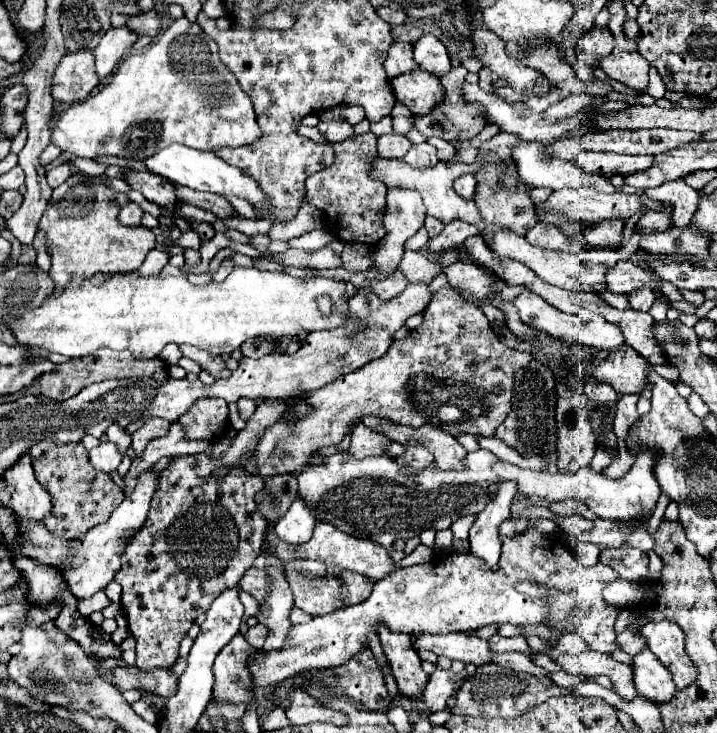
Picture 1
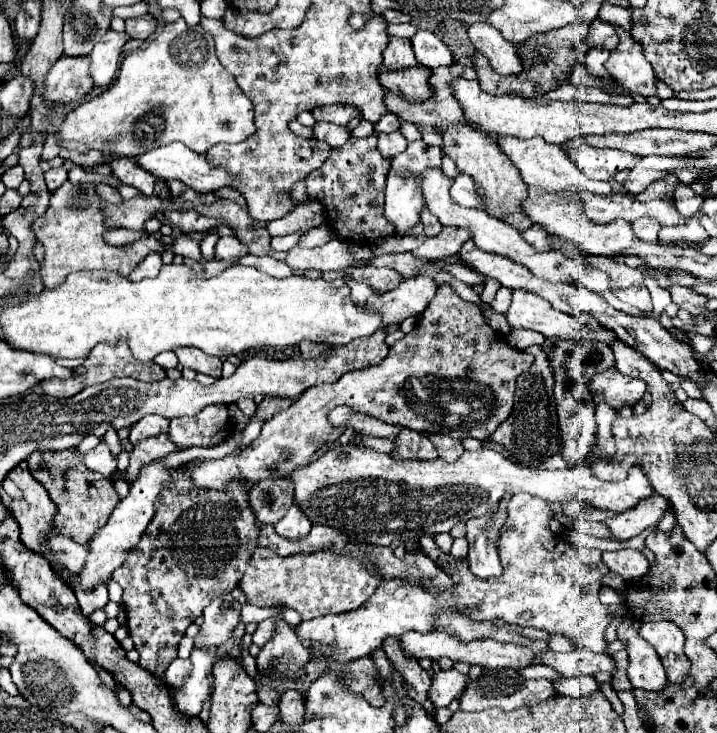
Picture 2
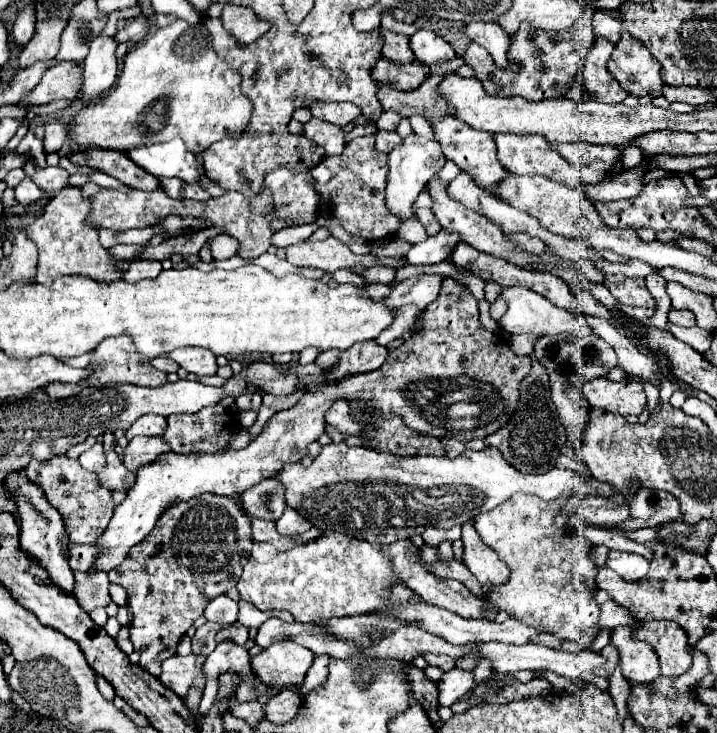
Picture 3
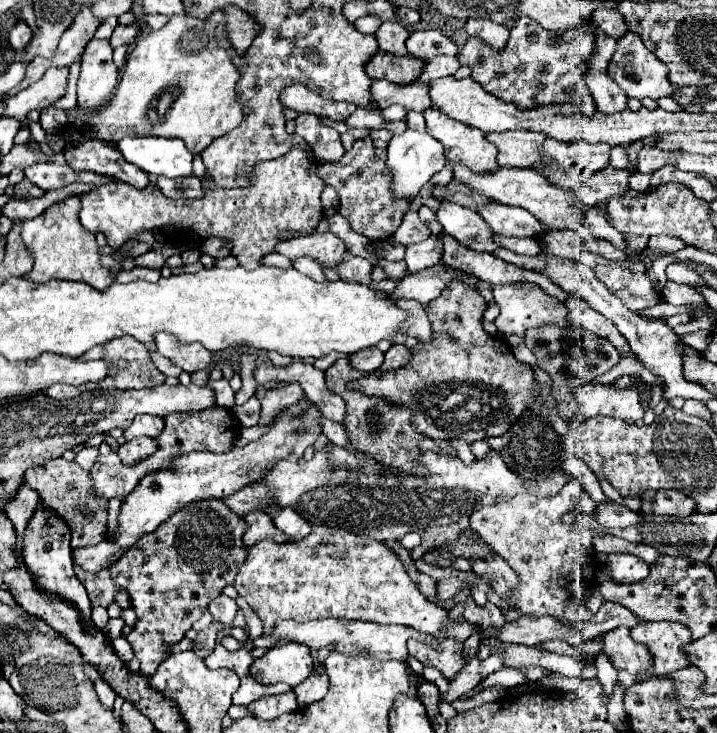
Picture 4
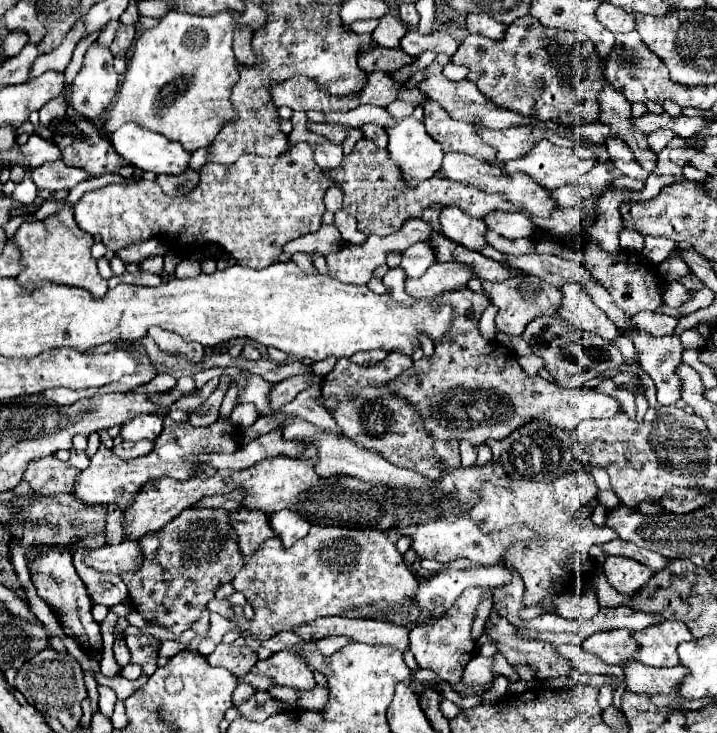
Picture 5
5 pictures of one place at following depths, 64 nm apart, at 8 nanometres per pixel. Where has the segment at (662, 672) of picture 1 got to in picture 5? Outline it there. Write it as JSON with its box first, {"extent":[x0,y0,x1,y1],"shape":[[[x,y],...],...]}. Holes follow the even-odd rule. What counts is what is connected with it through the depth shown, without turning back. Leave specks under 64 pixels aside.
{"extent":[582,630,636,666],"shape":[[[604,630],[588,636],[582,642],[582,648],[600,656],[606,664],[624,666],[634,660],[636,640],[632,640],[628,630]]]}

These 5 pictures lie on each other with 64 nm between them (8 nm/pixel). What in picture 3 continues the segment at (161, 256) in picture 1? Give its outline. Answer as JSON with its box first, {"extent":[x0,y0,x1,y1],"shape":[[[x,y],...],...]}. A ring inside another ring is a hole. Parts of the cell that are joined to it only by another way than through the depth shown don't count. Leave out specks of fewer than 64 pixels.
{"extent":[124,260,162,282],"shape":[[[132,260],[130,268],[124,272],[126,282],[138,282],[144,278],[156,278],[162,272],[160,262],[148,262],[148,260]]]}

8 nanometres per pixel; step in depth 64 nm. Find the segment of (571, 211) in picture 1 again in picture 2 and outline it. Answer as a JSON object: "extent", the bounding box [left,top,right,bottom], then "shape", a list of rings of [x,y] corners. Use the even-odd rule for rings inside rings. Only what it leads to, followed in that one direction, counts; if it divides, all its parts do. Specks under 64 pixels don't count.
{"extent":[580,172,682,226],"shape":[[[668,172],[662,178],[654,180],[640,194],[616,194],[614,192],[614,194],[608,194],[608,196],[600,196],[600,194],[592,194],[592,192],[586,192],[586,190],[580,190],[582,198],[586,200],[584,214],[592,222],[600,222],[600,224],[608,224],[608,222],[614,222],[618,218],[626,220],[626,222],[636,222],[642,216],[652,216],[652,218],[660,220],[662,226],[678,226],[682,216],[680,216],[680,212],[676,210],[676,204],[674,204],[674,190],[680,184],[682,184],[682,180],[678,178],[678,174],[676,172]]]}

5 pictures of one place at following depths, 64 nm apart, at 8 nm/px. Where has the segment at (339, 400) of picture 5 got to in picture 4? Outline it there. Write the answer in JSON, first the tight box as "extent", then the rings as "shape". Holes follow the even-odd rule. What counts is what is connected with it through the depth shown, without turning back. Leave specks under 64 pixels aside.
{"extent":[326,346,456,476],"shape":[[[392,346],[386,354],[384,354],[384,364],[378,368],[378,372],[376,374],[380,374],[380,372],[396,372],[396,370],[400,370],[402,366],[406,366],[408,362],[410,362],[410,352],[408,352],[408,348],[406,346]],[[340,358],[334,362],[334,366],[330,366],[326,370],[326,386],[328,390],[334,390],[338,396],[342,396],[342,400],[346,402],[346,416],[344,416],[344,430],[350,438],[350,444],[354,450],[364,452],[372,458],[376,458],[380,464],[398,468],[404,474],[414,474],[414,476],[428,476],[428,470],[420,464],[420,456],[424,452],[436,452],[436,454],[444,454],[444,456],[456,456],[456,450],[446,442],[446,440],[432,440],[424,434],[420,434],[414,426],[412,426],[412,412],[404,406],[398,404],[388,404],[382,398],[376,396],[366,396],[362,392],[354,392],[348,384],[356,378],[360,378],[362,374],[358,374],[352,366],[348,358]]]}

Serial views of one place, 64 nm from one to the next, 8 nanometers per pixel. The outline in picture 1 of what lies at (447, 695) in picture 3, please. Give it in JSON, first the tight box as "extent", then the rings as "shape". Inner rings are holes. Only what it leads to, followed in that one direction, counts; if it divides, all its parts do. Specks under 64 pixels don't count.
{"extent":[412,668,460,712],"shape":[[[436,668],[428,678],[428,688],[424,688],[424,700],[414,700],[412,708],[418,712],[436,712],[444,710],[448,698],[458,690],[460,682],[452,680],[452,670]]]}

